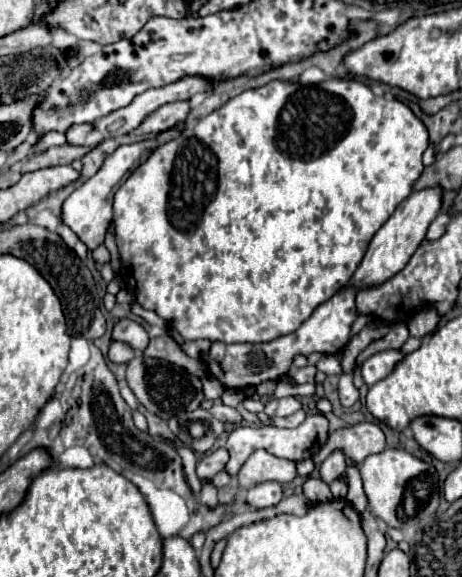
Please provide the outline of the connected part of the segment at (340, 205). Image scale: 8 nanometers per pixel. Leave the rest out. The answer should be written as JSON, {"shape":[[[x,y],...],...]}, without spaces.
{"shape":[[[327,79],[323,83],[317,83],[317,85],[299,85],[299,83],[293,83],[293,81],[271,81],[267,83],[265,87],[259,87],[259,89],[247,89],[243,91],[241,95],[229,99],[221,109],[215,109],[213,113],[209,113],[207,117],[199,119],[195,127],[187,127],[177,139],[157,147],[153,151],[153,155],[149,157],[149,161],[145,161],[145,165],[139,165],[131,175],[129,179],[119,187],[119,191],[115,193],[115,205],[113,205],[113,223],[115,223],[115,241],[117,241],[117,247],[119,247],[119,253],[121,253],[121,261],[123,261],[123,267],[121,267],[121,277],[123,281],[127,283],[127,287],[133,291],[137,303],[143,307],[143,309],[151,309],[155,311],[159,317],[163,317],[173,329],[179,331],[179,335],[189,341],[189,339],[209,339],[209,341],[223,341],[223,343],[261,343],[261,341],[273,341],[285,333],[293,333],[293,329],[297,329],[307,317],[309,313],[313,313],[313,309],[321,303],[325,303],[329,297],[333,297],[339,289],[343,289],[347,285],[347,281],[351,279],[351,275],[355,273],[355,269],[359,267],[373,235],[379,231],[379,227],[393,215],[393,211],[397,209],[397,205],[401,201],[405,201],[411,191],[413,191],[413,185],[415,181],[421,177],[423,173],[423,153],[425,149],[429,147],[429,133],[427,133],[427,127],[425,123],[401,101],[397,99],[385,99],[385,97],[377,97],[367,85],[359,83],[359,81],[353,81],[353,79]]]}

